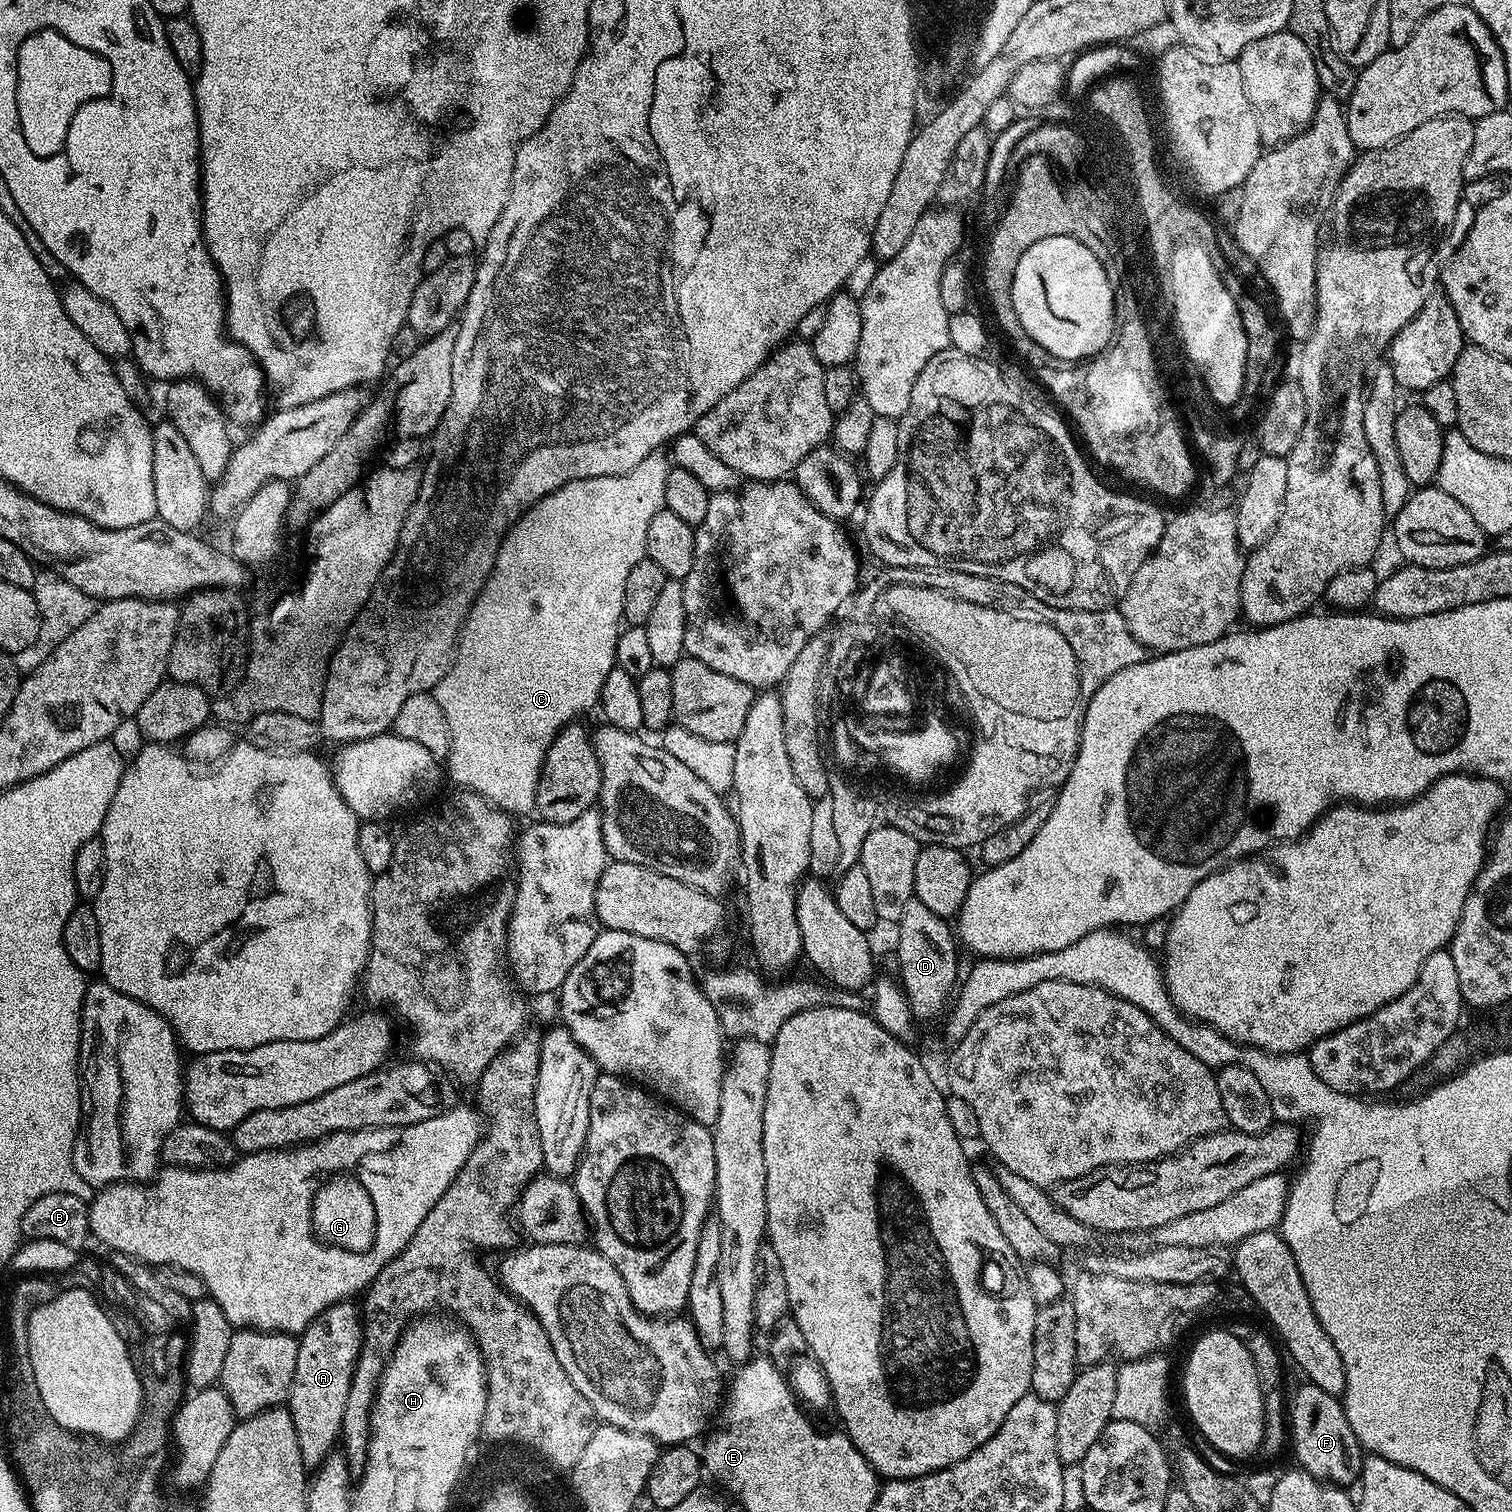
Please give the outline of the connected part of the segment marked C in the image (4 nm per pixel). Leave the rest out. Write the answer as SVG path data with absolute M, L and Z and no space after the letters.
M663 451L653 452L634 470L617 476L603 476L602 478L582 478L546 494L533 508L528 508L520 519L508 529L512 535L512 584L494 584L494 573L488 575L484 588L478 598L472 603L471 610L464 620L460 631L460 639L456 641L456 655L452 657L450 670L432 689L432 697L442 706L442 714L446 714L446 723L450 726L450 750L446 757L446 776L461 789L477 792L480 796L501 808L503 812L519 818L536 810L536 787L540 771L544 765L546 754L550 746L566 725L573 723L583 712L594 709L600 703L602 686L606 676L616 667L616 640L622 631L624 611L622 610L622 594L626 594L626 578L638 562L646 556L646 529L654 514L664 507L666 498L666 474L670 467L670 460Z

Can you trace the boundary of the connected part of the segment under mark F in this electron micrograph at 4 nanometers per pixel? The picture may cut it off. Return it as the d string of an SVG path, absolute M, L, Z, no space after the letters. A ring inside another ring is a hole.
M1315 1382L1304 1384L1296 1393L1291 1393L1286 1404L1286 1424L1290 1429L1290 1448L1296 1451L1296 1460L1301 1469L1309 1472L1315 1480L1323 1480L1337 1486L1349 1486L1361 1479L1364 1471L1364 1457L1366 1455L1361 1448L1354 1430L1350 1430L1350 1422L1344 1413L1344 1405L1337 1397L1326 1394L1326 1390Z

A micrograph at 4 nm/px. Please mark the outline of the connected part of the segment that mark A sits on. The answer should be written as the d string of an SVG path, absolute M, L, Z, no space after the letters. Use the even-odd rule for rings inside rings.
M343 1300L330 1306L314 1318L298 1339L298 1362L294 1362L294 1382L286 1407L294 1422L294 1434L298 1434L298 1450L302 1450L305 1469L319 1468L325 1458L333 1455L342 1436L346 1402L350 1398L350 1384L358 1362L360 1347L364 1341L362 1312L352 1300Z

